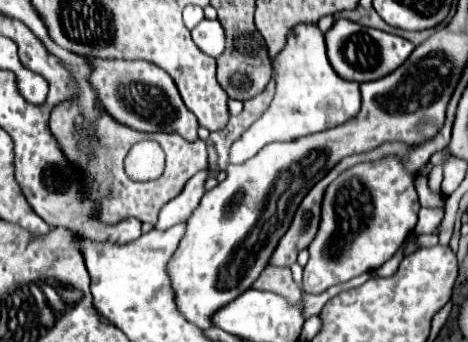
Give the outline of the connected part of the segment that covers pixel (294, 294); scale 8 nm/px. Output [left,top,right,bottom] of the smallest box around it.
[252,266,302,302]

